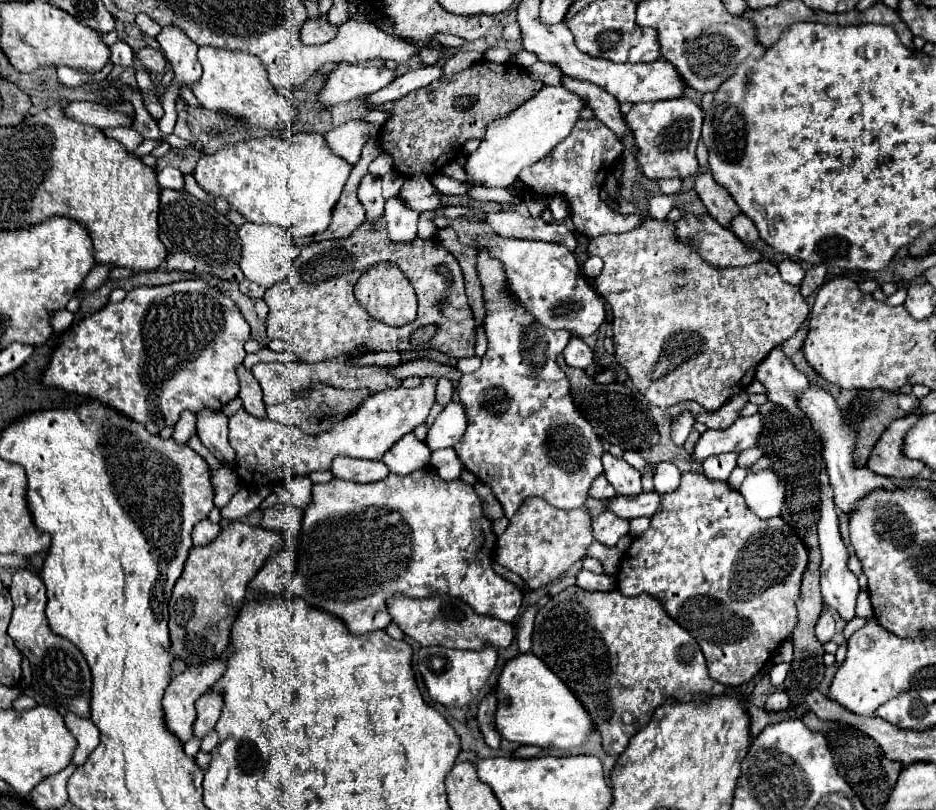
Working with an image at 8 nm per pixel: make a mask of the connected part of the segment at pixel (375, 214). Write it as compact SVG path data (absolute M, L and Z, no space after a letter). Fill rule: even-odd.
M365 174L359 182L357 198L367 212L367 220L377 220L383 214L383 196L381 196L381 178L375 174Z

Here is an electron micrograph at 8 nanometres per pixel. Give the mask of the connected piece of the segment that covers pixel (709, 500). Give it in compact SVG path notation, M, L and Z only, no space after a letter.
M687 472L681 476L681 486L667 494L665 508L651 518L649 530L635 538L623 554L617 588L625 596L647 592L657 598L669 616L699 642L709 676L721 684L739 686L749 682L793 632L797 624L795 604L801 598L801 578L807 562L807 544L783 518L761 520L749 512L743 496L725 482Z

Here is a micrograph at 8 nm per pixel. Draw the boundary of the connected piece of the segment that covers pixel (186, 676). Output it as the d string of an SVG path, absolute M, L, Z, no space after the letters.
M213 660L201 668L187 668L181 676L173 678L163 696L163 714L167 730L185 744L193 738L195 702L223 676L223 660Z

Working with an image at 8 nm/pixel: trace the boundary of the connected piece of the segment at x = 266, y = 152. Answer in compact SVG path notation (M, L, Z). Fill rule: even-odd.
M299 132L293 136L265 136L249 138L245 142L229 144L215 154L203 154L195 168L197 184L213 198L225 198L229 206L253 224L273 224L285 228L293 242L307 244L313 234L323 232L331 222L331 210L337 204L343 186L353 166L331 152L325 136L319 132Z

